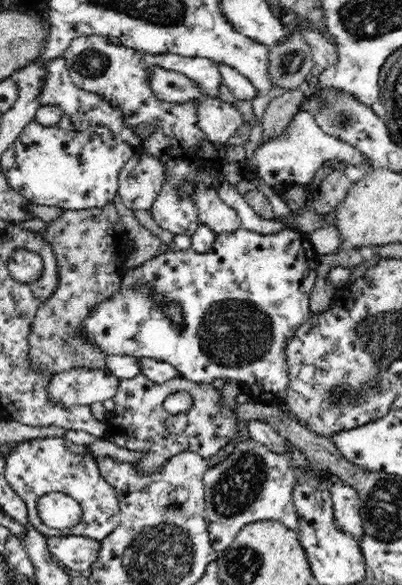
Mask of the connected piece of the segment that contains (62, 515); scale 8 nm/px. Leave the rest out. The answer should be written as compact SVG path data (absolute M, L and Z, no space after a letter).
M60 493L44 494L38 501L39 518L57 531L80 523L81 507L72 496Z

